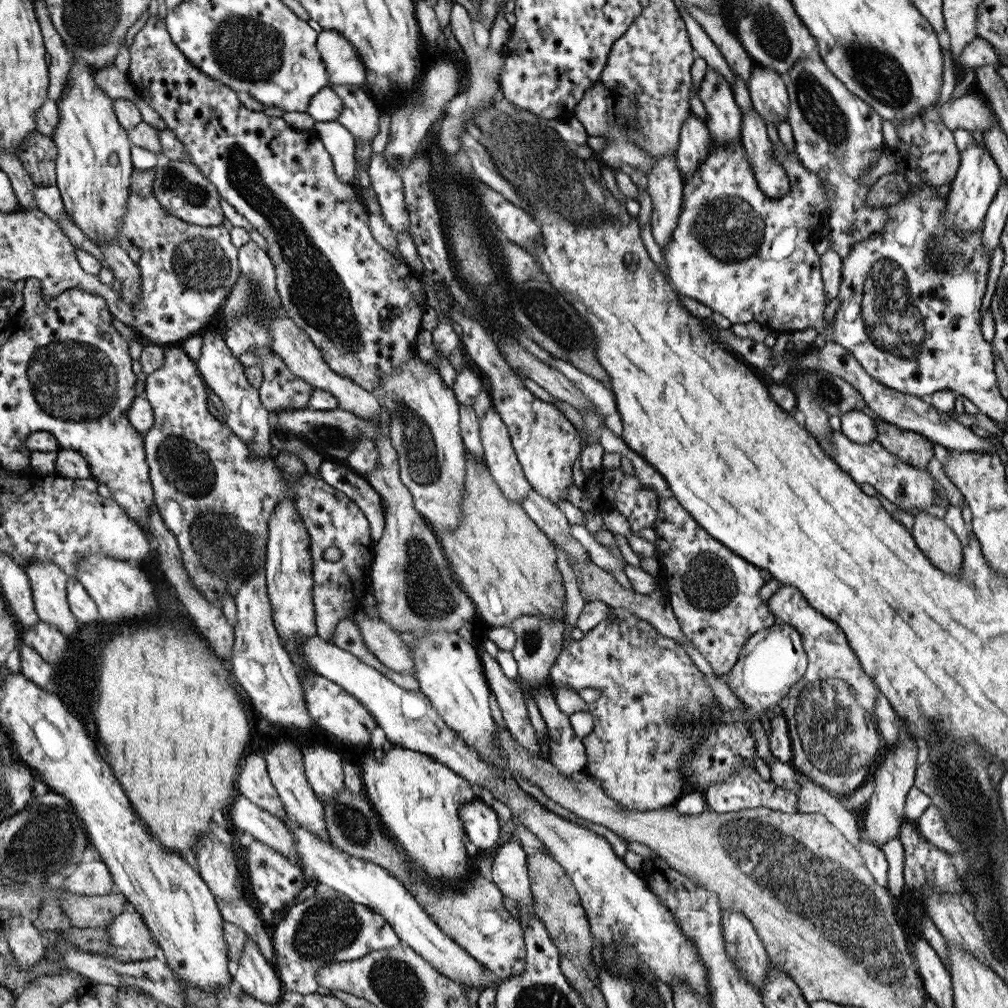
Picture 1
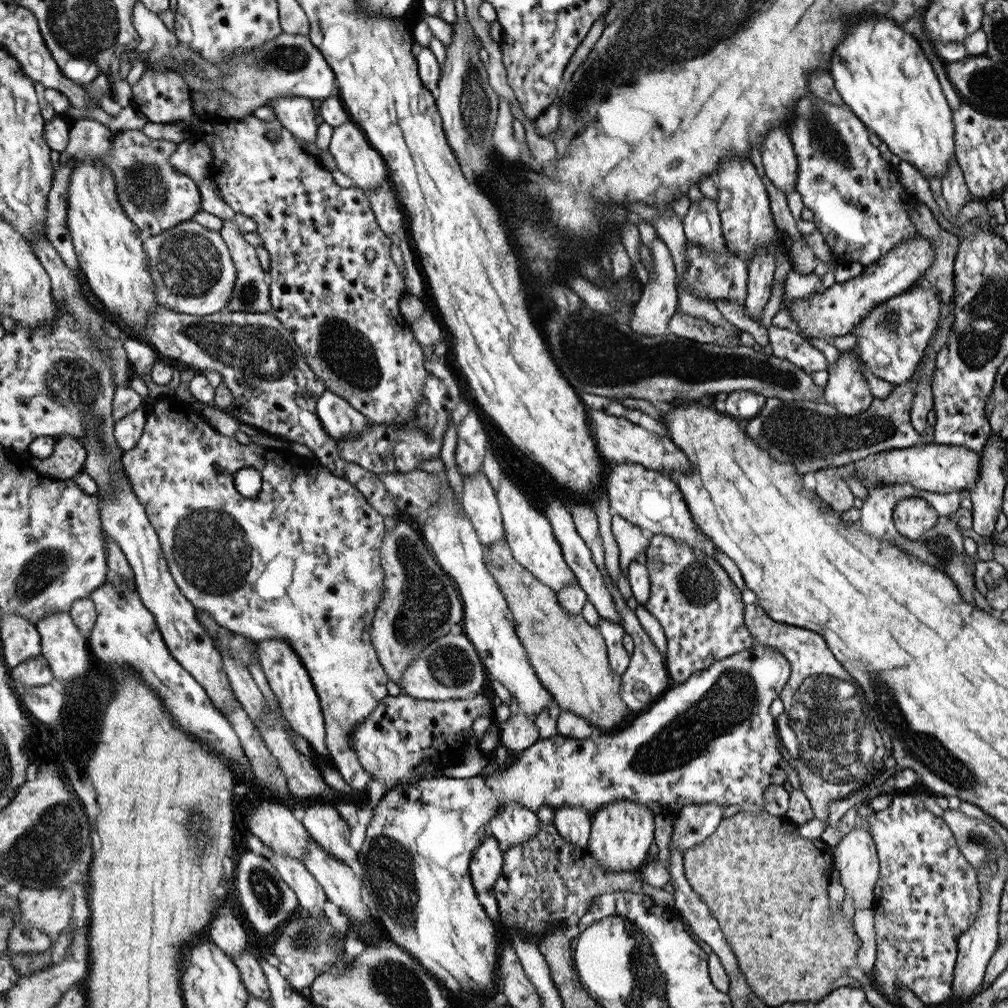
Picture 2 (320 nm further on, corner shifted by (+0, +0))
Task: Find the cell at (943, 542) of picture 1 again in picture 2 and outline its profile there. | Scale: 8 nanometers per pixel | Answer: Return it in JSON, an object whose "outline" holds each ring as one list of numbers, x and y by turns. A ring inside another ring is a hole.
{"outline":[[901,498,895,502,893,521,897,531,906,538,918,539,923,532,937,524,936,509,923,498]]}

